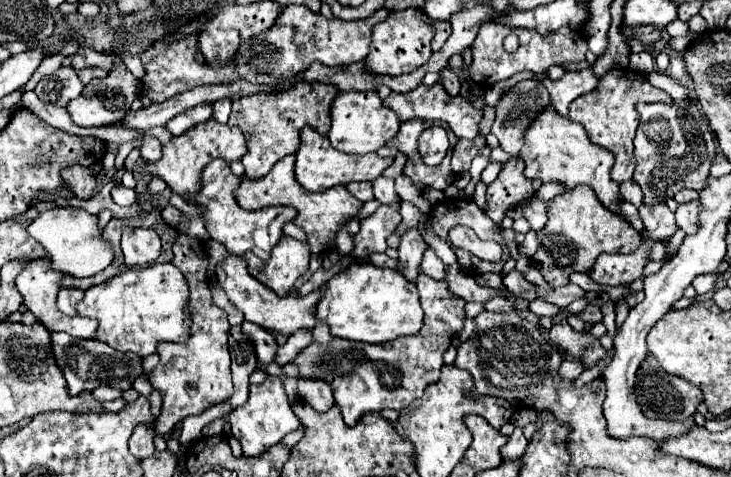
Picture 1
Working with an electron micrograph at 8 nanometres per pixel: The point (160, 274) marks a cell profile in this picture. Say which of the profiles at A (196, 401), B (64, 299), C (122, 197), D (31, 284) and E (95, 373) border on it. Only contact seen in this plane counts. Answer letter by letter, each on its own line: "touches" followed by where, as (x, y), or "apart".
A: touches (189, 308)
B: touches (78, 302)
C: apart
D: touches (91, 318)
E: touches (117, 348)

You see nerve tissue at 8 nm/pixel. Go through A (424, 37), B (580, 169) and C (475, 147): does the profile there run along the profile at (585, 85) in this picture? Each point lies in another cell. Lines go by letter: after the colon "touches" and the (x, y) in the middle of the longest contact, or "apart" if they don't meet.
A: apart
B: touches (558, 112)
C: apart

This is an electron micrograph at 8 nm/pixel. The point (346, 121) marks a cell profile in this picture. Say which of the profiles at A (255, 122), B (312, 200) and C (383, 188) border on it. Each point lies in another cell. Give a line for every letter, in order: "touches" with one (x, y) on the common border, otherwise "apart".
A: touches (329, 115)
B: apart
C: apart

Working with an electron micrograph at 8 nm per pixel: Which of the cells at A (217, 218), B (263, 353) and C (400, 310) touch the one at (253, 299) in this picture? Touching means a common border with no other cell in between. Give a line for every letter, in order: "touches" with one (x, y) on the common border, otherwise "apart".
A: touches (235, 254)
B: touches (258, 325)
C: touches (319, 301)

